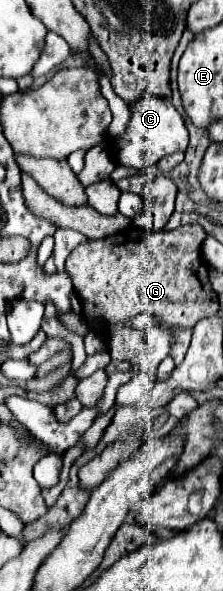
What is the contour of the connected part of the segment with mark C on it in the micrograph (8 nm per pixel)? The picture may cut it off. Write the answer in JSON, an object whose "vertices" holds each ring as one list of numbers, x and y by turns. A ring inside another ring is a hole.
{"vertices":[[142,93,140,99,128,107,130,107,130,121,126,125,126,131,120,137,112,139,112,143,108,143,108,135,104,137,106,149,110,153,114,151,112,155,118,165,132,167,132,169,146,169,146,167,156,165,164,155,186,150,189,143,189,133,184,127,184,119,180,117,180,113,174,109,174,105,168,99,160,99,156,95],[168,133,178,133,174,143,170,141,172,137]]}

